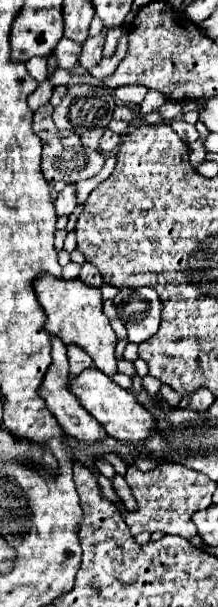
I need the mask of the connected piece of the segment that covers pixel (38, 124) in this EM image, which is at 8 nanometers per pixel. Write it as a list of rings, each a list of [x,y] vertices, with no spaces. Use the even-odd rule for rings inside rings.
[[[47,108],[47,110],[41,112],[41,114],[35,112],[35,116],[33,116],[33,130],[43,140],[41,170],[43,170],[45,180],[49,180],[49,182],[57,182],[57,180],[63,180],[63,182],[79,182],[79,180],[85,180],[85,178],[91,178],[91,176],[99,174],[101,168],[103,168],[103,164],[105,164],[105,156],[99,150],[95,152],[91,148],[85,148],[79,134],[63,132],[59,128],[55,128],[55,124],[51,120],[51,108]]]

